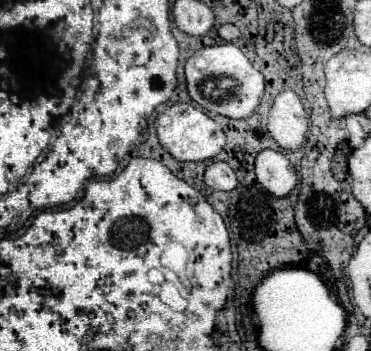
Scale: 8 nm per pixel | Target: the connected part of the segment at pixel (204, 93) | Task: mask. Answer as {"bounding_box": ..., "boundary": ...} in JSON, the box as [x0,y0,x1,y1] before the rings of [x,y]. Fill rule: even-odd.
{"bounding_box":[184,43,264,119],"boundary":[[[218,43],[218,45],[210,45],[210,47],[202,47],[198,49],[184,65],[184,75],[186,75],[186,89],[192,101],[196,101],[202,109],[216,113],[216,115],[224,115],[230,119],[246,119],[254,113],[254,109],[258,107],[258,101],[264,93],[264,77],[260,75],[258,69],[252,67],[252,63],[246,59],[246,55],[234,45],[234,43]]]}

